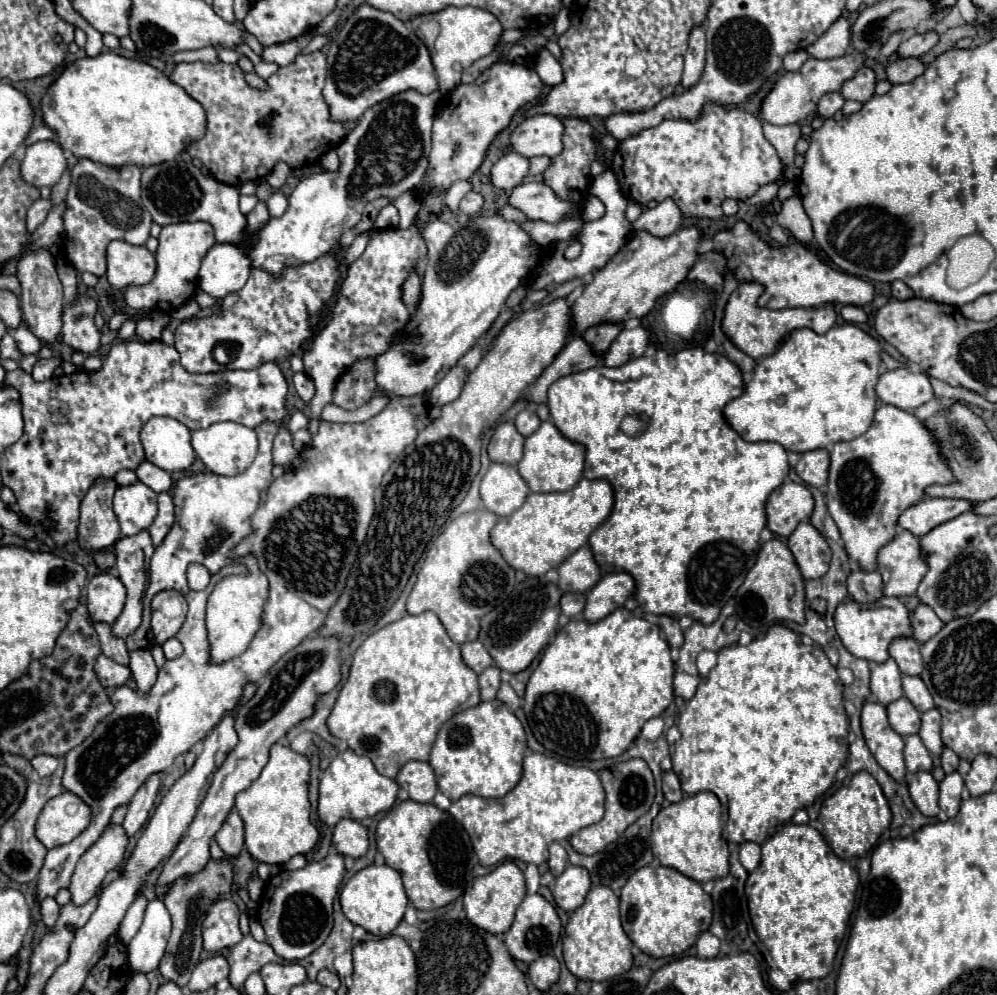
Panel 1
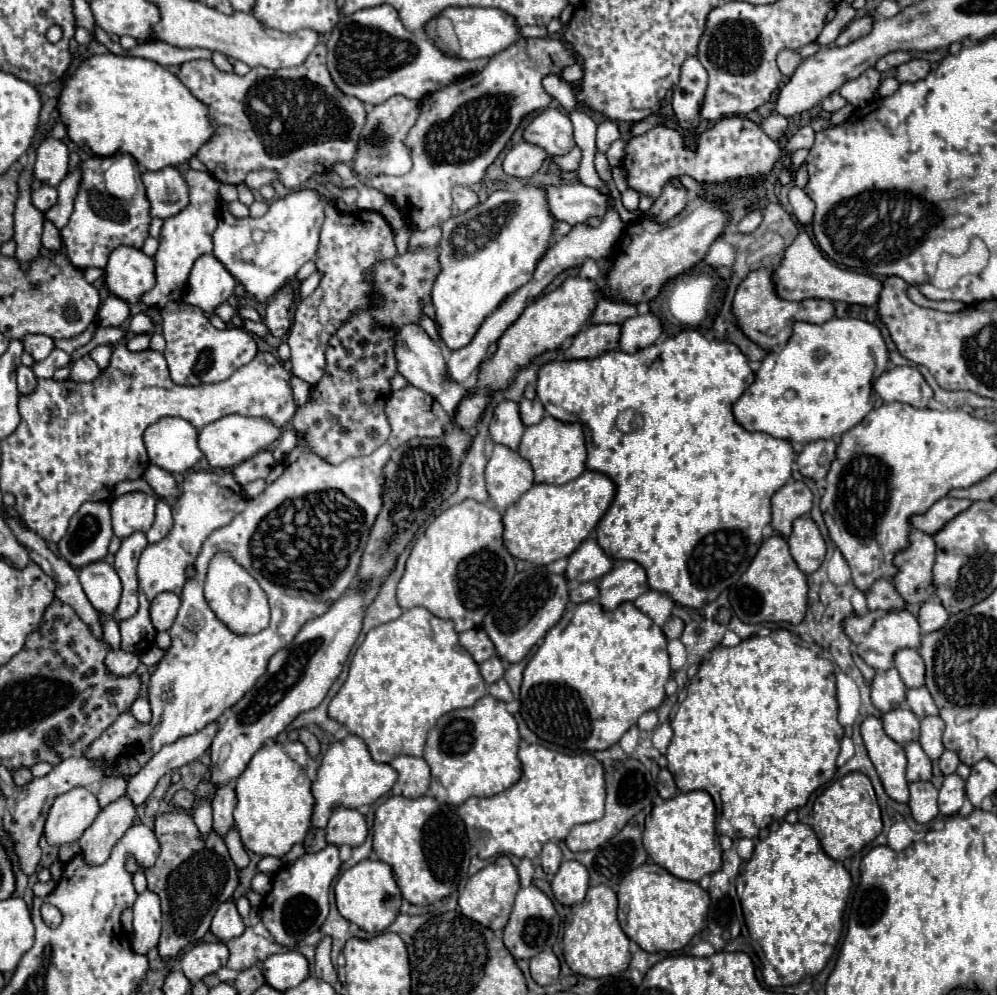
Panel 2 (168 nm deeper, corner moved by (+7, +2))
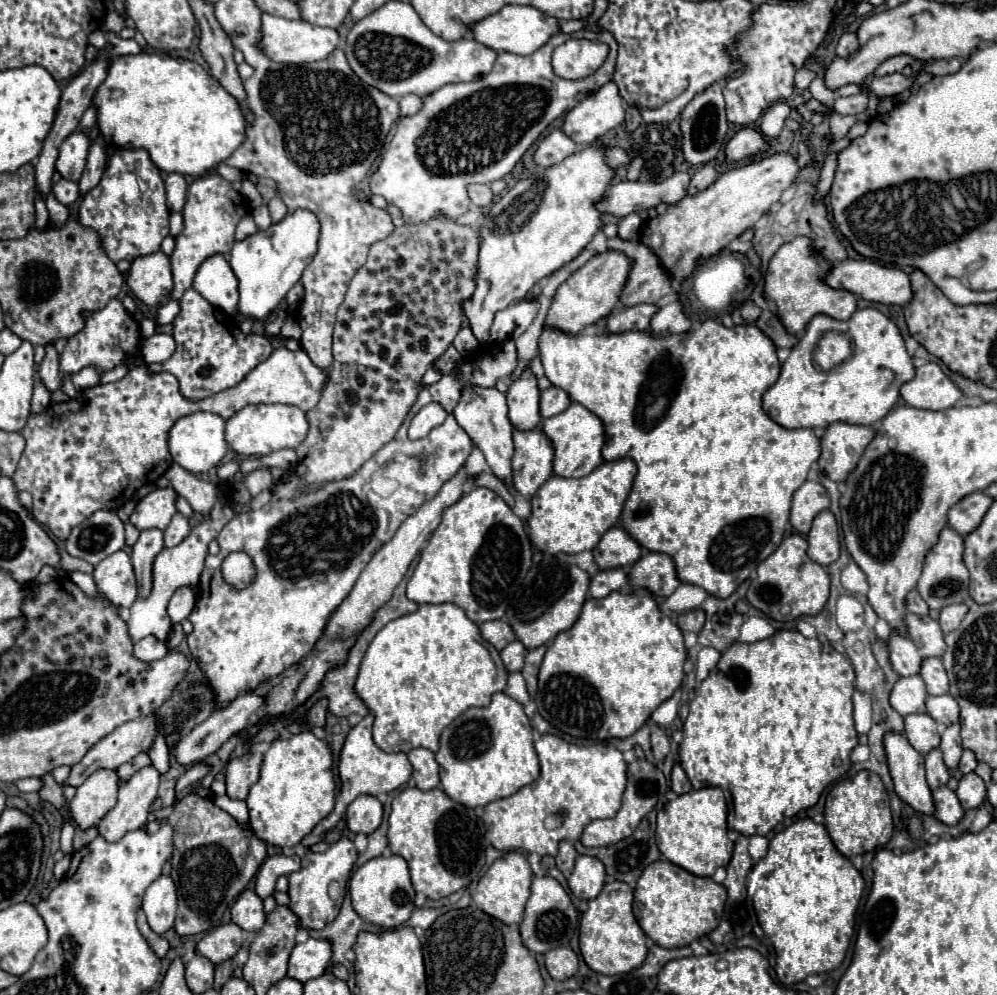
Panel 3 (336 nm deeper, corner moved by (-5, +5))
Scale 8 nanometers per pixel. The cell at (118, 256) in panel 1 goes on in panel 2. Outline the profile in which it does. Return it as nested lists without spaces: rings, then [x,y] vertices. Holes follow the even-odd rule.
[[[118,246],[106,266],[106,284],[118,298],[136,304],[154,284],[154,260],[142,250]]]

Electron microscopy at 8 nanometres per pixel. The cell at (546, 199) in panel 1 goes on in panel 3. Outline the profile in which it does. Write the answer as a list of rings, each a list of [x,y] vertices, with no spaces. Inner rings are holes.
[[[674,173],[666,179],[656,181],[620,181],[608,187],[604,199],[596,203],[600,213],[610,213],[618,219],[640,213],[650,207],[656,207],[660,201],[676,203],[686,195],[690,175],[688,173]]]

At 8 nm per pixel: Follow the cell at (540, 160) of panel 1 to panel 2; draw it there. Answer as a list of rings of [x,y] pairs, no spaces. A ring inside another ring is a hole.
[[[576,146],[572,152],[568,152],[568,154],[564,154],[564,156],[558,156],[558,158],[556,158],[556,164],[558,164],[564,172],[576,172],[580,160],[582,160],[582,150]]]

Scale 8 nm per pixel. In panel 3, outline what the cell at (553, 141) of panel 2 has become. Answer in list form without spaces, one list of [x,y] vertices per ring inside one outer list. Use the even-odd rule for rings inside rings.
[[[610,81],[570,109],[564,115],[560,129],[576,145],[584,147],[620,123],[624,123],[624,105],[618,87]]]

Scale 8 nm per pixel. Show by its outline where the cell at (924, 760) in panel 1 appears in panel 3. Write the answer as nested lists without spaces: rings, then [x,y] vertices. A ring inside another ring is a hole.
[[[932,749],[924,757],[924,761],[926,761],[926,781],[928,781],[930,789],[938,789],[940,785],[946,785],[950,775],[948,775],[948,769],[942,761],[942,753],[938,749]]]

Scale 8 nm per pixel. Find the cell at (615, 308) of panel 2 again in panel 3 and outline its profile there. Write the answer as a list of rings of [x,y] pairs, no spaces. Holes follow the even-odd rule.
[[[620,237],[608,239],[610,251],[620,251],[632,259],[632,269],[628,281],[620,293],[620,303],[632,307],[638,303],[654,305],[660,297],[672,291],[670,277],[660,267],[658,257],[644,247],[640,241],[624,241]]]

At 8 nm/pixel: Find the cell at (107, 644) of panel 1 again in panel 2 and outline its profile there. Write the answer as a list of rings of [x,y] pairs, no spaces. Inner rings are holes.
[[[6,518],[6,522],[12,526],[12,532],[20,540],[20,544],[28,550],[32,562],[36,562],[50,578],[54,578],[56,598],[60,598],[62,602],[68,602],[76,610],[76,614],[80,614],[80,618],[84,618],[84,622],[88,622],[88,626],[92,626],[92,632],[98,638],[102,638],[102,626],[98,620],[98,610],[86,598],[76,570],[68,562],[64,562],[60,556],[50,552],[46,542],[38,534],[32,534],[30,530],[22,528],[18,524],[18,520]]]

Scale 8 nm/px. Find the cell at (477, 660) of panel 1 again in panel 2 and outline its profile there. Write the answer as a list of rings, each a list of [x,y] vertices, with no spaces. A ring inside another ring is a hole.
[[[472,628],[460,634],[460,644],[472,654],[472,658],[482,664],[494,654],[494,644],[482,628]]]

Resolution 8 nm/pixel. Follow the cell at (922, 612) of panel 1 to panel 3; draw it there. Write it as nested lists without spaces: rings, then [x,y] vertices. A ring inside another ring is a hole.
[[[954,603],[954,605],[948,605],[940,611],[940,617],[938,617],[938,623],[942,627],[944,633],[950,633],[954,631],[960,621],[964,619],[964,615],[968,613],[968,605],[966,603]]]

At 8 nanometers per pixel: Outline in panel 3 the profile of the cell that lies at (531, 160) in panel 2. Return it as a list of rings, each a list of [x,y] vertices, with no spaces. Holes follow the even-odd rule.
[[[552,131],[548,133],[540,143],[538,143],[538,149],[534,151],[534,161],[538,167],[552,167],[560,161],[564,161],[568,155],[576,153],[578,145],[566,137],[562,131]]]

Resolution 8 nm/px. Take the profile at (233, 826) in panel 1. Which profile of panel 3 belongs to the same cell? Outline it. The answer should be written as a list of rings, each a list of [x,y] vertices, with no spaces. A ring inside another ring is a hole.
[[[248,753],[240,759],[232,759],[228,763],[228,773],[226,773],[226,787],[228,787],[228,797],[230,799],[246,799],[248,791],[258,779],[260,773],[260,763],[262,763],[262,753]]]

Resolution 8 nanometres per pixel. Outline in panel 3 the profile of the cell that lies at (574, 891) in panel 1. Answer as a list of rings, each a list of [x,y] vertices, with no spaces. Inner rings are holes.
[[[580,855],[568,879],[568,887],[578,899],[594,899],[604,887],[604,877],[604,865],[596,857]]]

